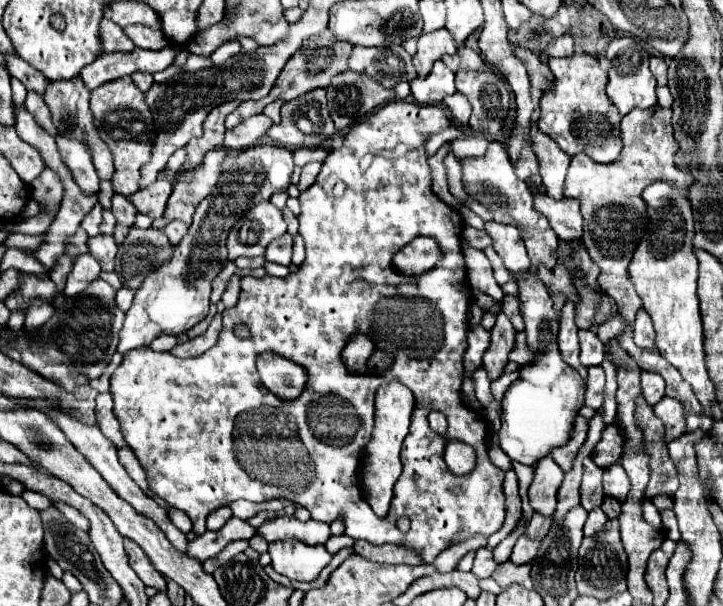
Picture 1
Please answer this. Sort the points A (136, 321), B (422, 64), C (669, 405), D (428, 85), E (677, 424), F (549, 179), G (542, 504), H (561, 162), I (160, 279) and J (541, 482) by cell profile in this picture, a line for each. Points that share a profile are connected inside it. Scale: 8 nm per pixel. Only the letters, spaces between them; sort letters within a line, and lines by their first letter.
A I
B
C E
D
F H
G J

